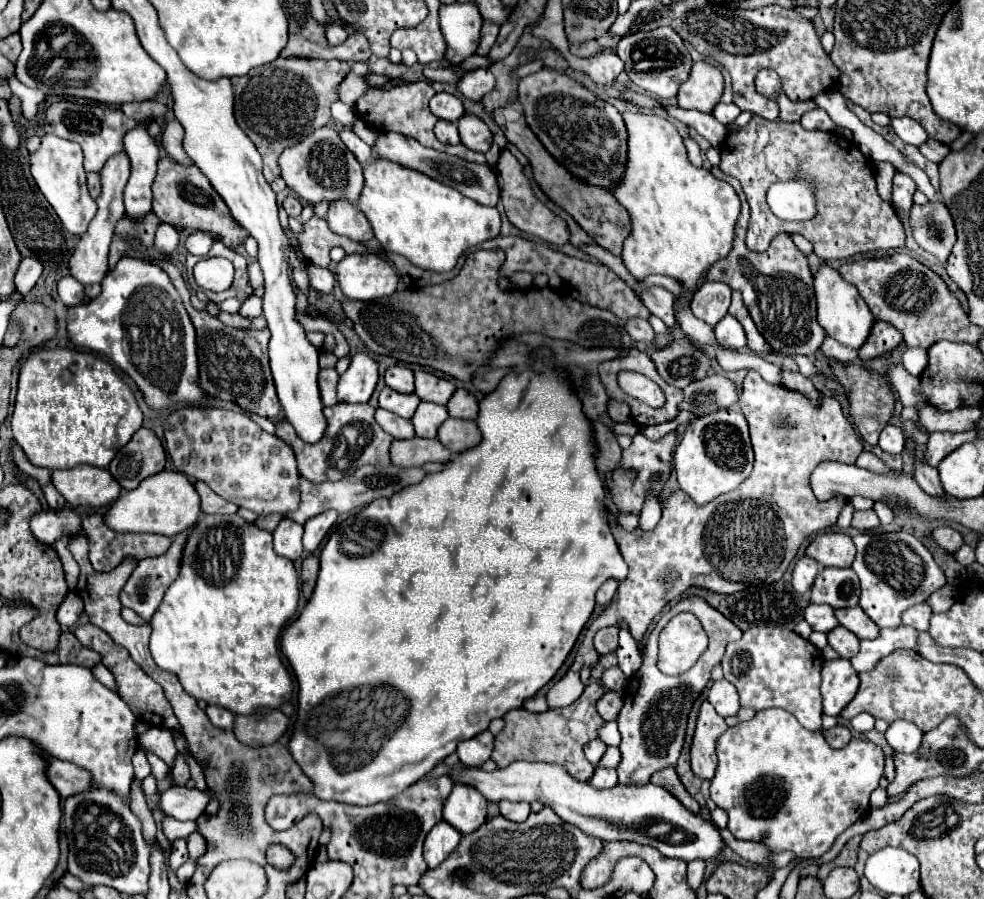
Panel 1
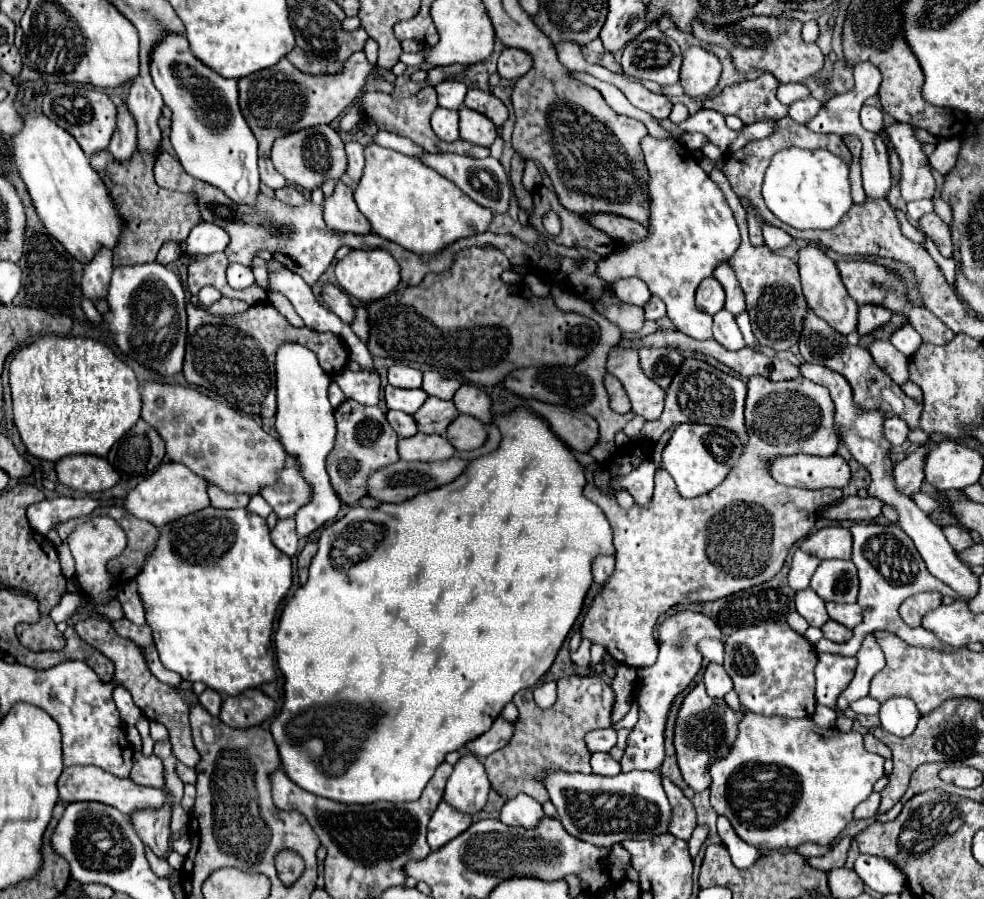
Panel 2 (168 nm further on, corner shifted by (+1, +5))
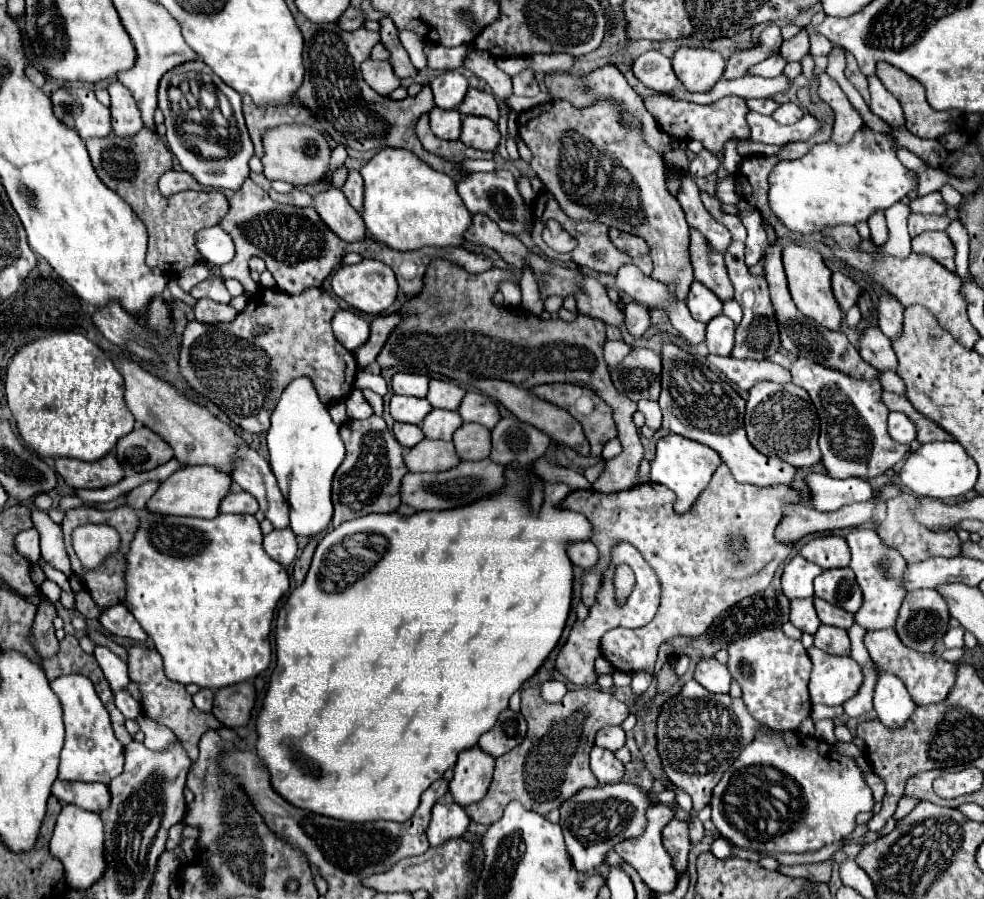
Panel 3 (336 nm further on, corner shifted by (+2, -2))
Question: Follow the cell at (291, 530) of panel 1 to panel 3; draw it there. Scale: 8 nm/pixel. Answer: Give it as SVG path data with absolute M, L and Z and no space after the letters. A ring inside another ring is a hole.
M286 527L286 529L274 529L272 533L268 533L264 537L264 549L266 549L266 553L274 561L278 561L280 565L288 567L296 559L298 543L296 543L296 537L290 531L290 527Z

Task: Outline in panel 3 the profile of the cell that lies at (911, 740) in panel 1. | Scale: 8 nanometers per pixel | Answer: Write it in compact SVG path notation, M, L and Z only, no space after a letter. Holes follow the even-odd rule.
M874 665L874 671L878 677L874 687L874 709L878 719L890 729L902 727L914 713L916 703L896 675L882 671L878 665Z

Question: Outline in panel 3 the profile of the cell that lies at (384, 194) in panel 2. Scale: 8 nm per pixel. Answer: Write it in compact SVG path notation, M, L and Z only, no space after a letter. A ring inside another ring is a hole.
M386 147L386 149L378 151L360 169L360 175L364 177L362 219L368 227L368 231L374 235L374 239L394 247L396 251L414 251L414 249L422 249L426 245L430 245L430 247L452 247L452 245L460 245L464 241L462 235L470 227L472 215L464 207L464 203L456 191L456 183L448 175L430 169L412 151Z

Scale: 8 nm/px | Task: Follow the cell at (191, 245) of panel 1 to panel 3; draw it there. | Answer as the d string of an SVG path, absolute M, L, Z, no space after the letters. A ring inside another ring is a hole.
M206 227L196 235L196 247L204 261L224 265L234 257L234 241L222 227Z

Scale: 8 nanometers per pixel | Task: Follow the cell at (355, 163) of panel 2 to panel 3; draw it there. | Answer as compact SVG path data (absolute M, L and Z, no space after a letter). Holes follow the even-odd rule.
M350 171L344 187L342 187L346 199L350 201L350 205L362 213L362 205L364 205L364 189L362 189L362 175L358 171Z

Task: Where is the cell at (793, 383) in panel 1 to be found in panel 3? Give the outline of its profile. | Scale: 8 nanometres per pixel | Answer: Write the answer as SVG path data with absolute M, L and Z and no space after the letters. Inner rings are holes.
M708 355L708 361L716 365L732 383L736 383L740 389L746 391L758 381L774 381L774 383L790 381L790 371L770 361L750 361L750 359L716 357L716 355Z

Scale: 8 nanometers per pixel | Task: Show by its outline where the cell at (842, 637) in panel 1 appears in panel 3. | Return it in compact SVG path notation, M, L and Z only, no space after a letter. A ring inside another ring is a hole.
M820 625L820 629L814 635L814 645L822 651L828 651L832 655L850 655L850 639L844 629Z

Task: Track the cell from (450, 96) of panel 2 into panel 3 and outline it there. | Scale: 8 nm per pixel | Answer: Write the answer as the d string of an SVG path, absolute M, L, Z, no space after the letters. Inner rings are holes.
M446 71L430 83L430 89L438 107L456 109L468 91L468 81L460 71Z

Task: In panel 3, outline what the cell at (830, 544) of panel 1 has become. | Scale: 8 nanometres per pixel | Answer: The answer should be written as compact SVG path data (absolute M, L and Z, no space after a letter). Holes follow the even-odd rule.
M828 535L828 537L816 537L808 541L800 555L822 569L834 569L834 567L848 567L850 563L850 549L844 537Z

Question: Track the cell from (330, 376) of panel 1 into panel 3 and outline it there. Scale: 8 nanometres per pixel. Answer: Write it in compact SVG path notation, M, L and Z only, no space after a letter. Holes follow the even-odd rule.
M338 401L338 403L332 403L332 407L328 409L330 415L332 415L332 421L342 427L346 423L346 407L344 407L344 401Z

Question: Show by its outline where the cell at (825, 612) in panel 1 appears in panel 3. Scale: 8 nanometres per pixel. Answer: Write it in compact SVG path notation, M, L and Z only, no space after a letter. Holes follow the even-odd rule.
M794 599L790 603L790 623L804 633L810 633L810 635L816 633L816 629L820 627L820 621L814 611L812 599Z

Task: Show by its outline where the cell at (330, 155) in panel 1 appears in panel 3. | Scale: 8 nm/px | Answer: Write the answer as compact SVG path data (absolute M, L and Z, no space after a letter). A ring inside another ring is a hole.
M282 125L274 127L274 131L266 131L262 135L262 145L264 145L264 155L262 155L262 165L264 165L264 175L270 181L286 181L292 183L294 187L304 187L304 185L314 185L318 183L330 161L330 145L324 139L324 135L310 125Z

